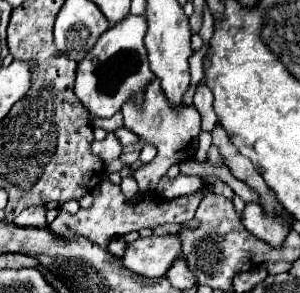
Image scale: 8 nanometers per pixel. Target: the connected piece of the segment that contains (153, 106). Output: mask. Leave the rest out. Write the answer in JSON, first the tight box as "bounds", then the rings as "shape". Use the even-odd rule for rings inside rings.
{"bounds":[121,79,201,193],"shape":[[[157,79],[151,81],[149,87],[145,89],[143,105],[135,105],[133,101],[129,101],[123,105],[121,113],[125,117],[125,127],[131,129],[135,135],[139,135],[143,141],[155,145],[155,149],[157,149],[157,157],[151,163],[135,169],[135,173],[133,173],[133,177],[139,183],[141,193],[155,189],[159,179],[167,173],[167,169],[171,165],[195,157],[197,145],[199,145],[199,133],[201,133],[201,115],[197,113],[197,109],[193,105],[183,105],[183,109],[173,107],[169,103],[169,99],[165,97]]]}

